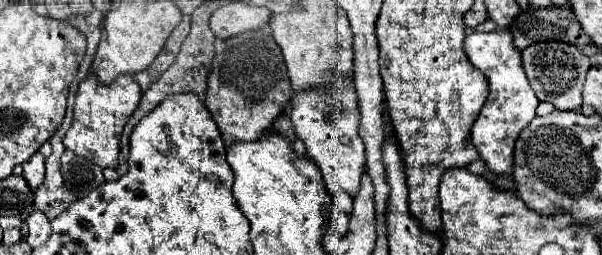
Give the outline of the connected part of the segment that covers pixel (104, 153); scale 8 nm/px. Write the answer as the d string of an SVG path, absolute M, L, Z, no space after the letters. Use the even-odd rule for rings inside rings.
M129 74L117 76L109 86L103 86L93 76L89 76L79 84L73 108L73 122L63 136L63 146L75 156L85 156L101 168L117 168L119 138L125 122L139 106L139 100L141 88Z

